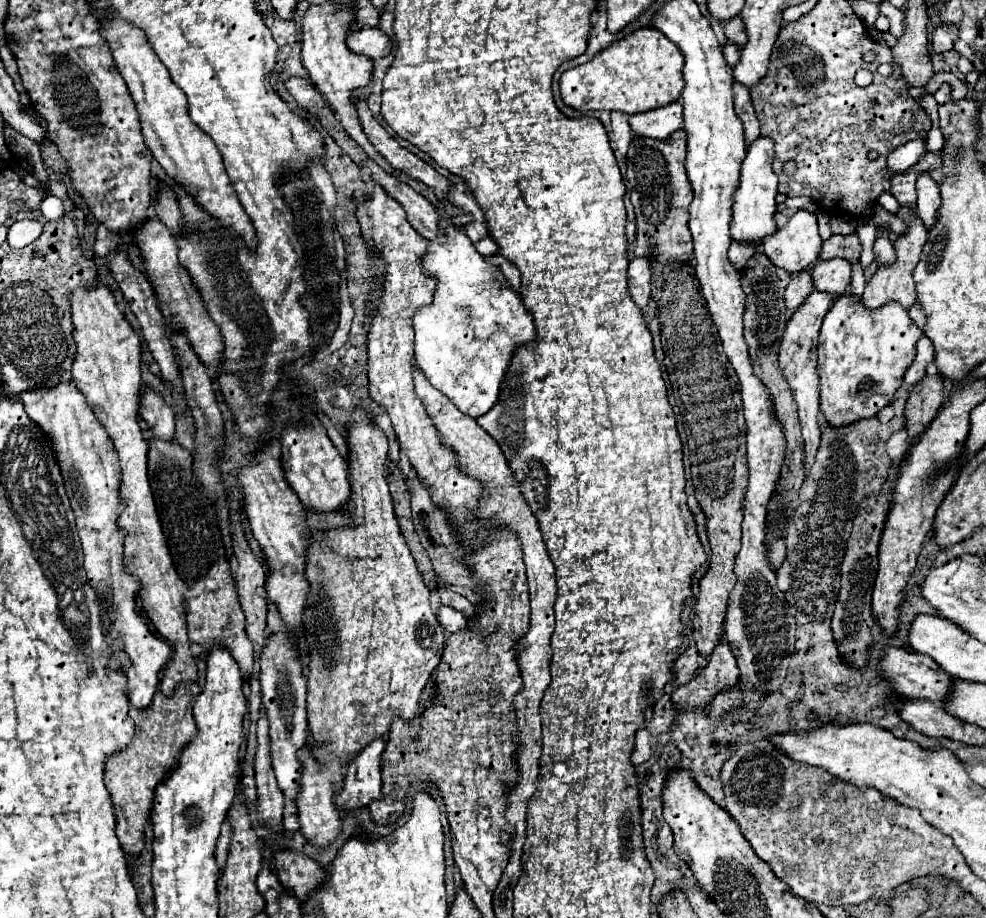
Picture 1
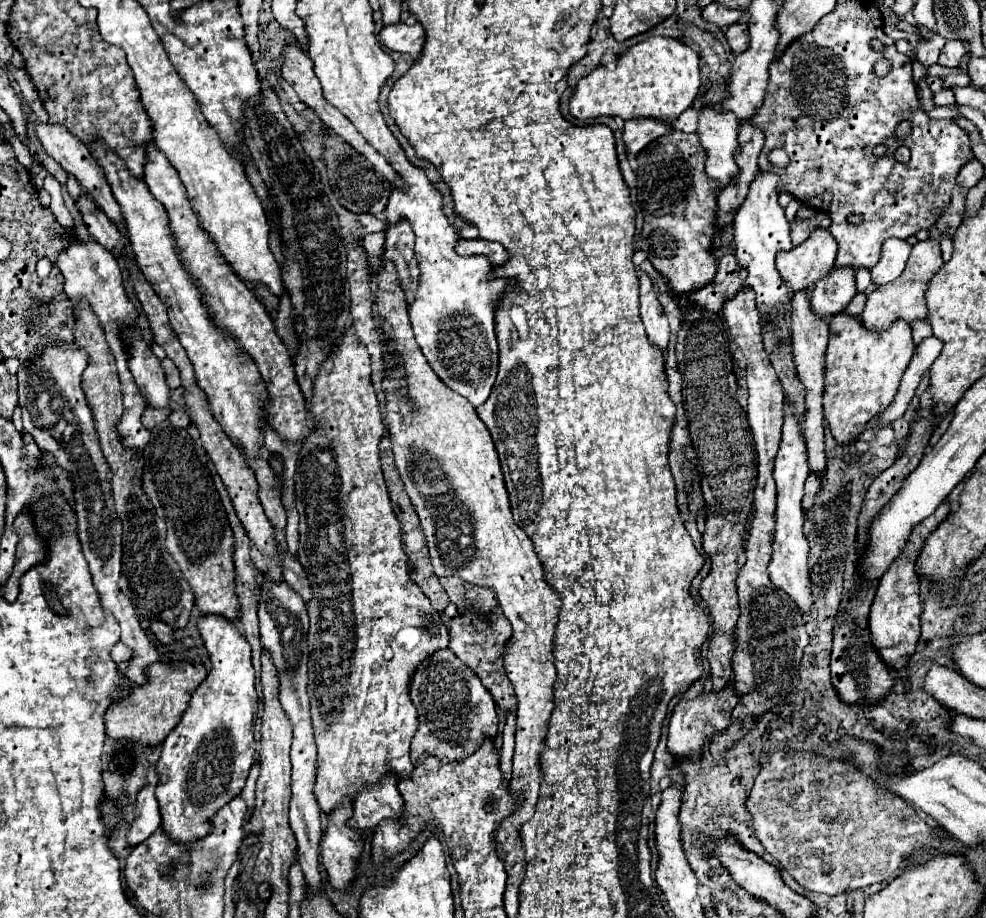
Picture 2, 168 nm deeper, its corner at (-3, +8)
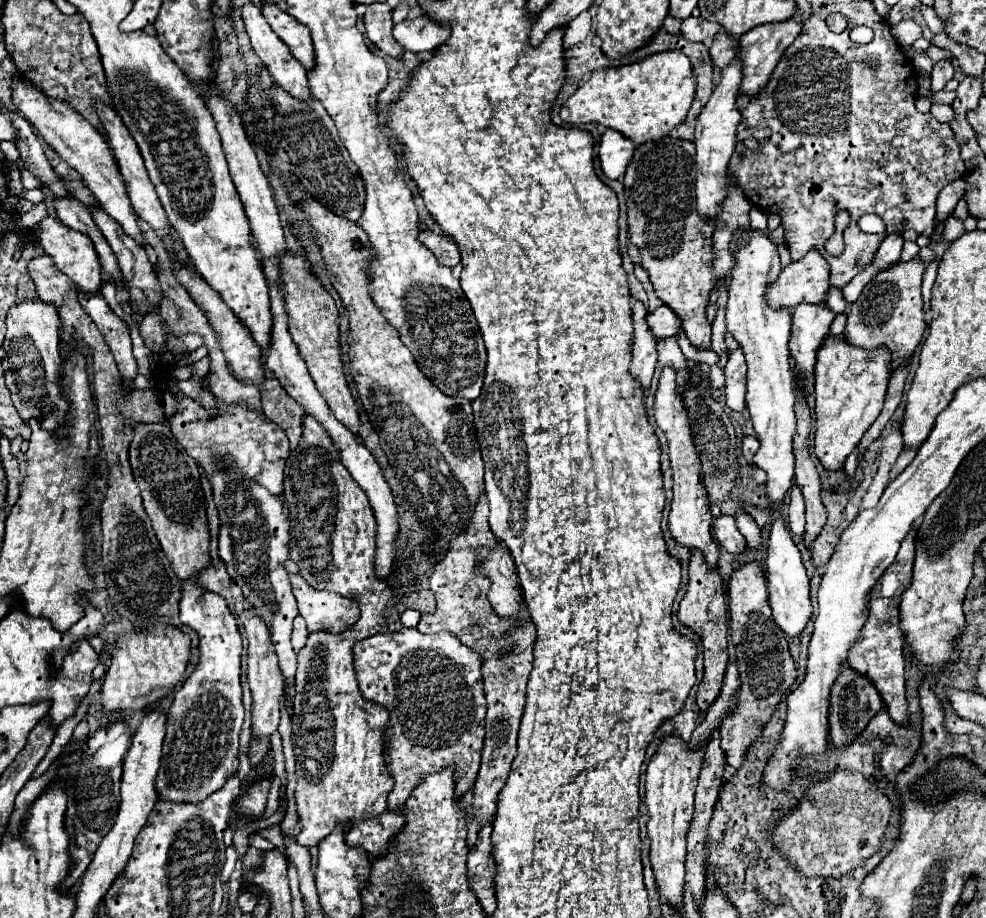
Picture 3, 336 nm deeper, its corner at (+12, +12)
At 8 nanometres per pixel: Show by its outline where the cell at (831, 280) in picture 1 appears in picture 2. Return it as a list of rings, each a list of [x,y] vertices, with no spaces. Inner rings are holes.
[[[835,268],[827,280],[819,280],[813,288],[811,310],[823,320],[833,318],[847,308],[855,294],[855,272],[851,272],[851,268]]]

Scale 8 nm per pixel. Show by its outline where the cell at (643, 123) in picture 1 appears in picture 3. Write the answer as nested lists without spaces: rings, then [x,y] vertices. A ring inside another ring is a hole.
[[[608,128],[602,134],[600,150],[598,150],[604,174],[612,180],[620,178],[626,172],[626,166],[632,158],[634,148],[636,148],[636,144],[632,144],[632,140],[624,140],[624,136],[620,136],[620,132]]]

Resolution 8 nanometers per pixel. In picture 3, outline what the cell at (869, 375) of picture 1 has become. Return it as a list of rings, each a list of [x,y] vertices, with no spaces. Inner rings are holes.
[[[828,334],[824,338],[814,366],[814,454],[826,470],[838,470],[878,418],[884,406],[890,374],[892,354],[888,348],[864,350],[848,344],[844,336]]]

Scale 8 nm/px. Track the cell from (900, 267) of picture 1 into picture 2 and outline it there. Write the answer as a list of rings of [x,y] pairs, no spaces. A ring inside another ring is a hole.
[[[929,238],[925,242],[917,242],[911,250],[911,258],[909,258],[903,274],[897,280],[893,280],[891,284],[875,288],[867,296],[867,304],[865,304],[865,310],[861,314],[863,326],[869,330],[881,332],[881,330],[891,328],[891,324],[897,320],[905,320],[907,324],[913,324],[915,320],[927,320],[929,310],[927,310],[925,292],[929,290],[929,282],[935,276],[935,272],[939,272],[941,266],[943,266],[943,260],[941,260],[939,242],[933,238]]]

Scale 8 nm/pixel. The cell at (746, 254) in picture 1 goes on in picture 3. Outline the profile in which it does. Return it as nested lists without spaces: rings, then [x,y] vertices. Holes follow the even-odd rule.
[[[660,306],[654,312],[648,314],[648,326],[652,330],[652,334],[656,338],[668,338],[668,336],[676,336],[680,330],[680,316],[676,316],[676,312],[672,312],[668,306]]]

